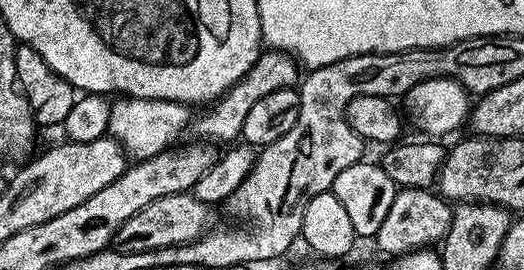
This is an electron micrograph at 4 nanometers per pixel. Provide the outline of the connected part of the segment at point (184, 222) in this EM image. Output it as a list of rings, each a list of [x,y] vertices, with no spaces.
[[[191,192],[155,198],[119,226],[115,231],[114,245],[124,254],[137,254],[146,250],[160,250],[166,246],[185,246],[188,242],[197,242],[209,230],[207,221],[211,214],[207,210],[210,210],[208,203],[197,200]]]

